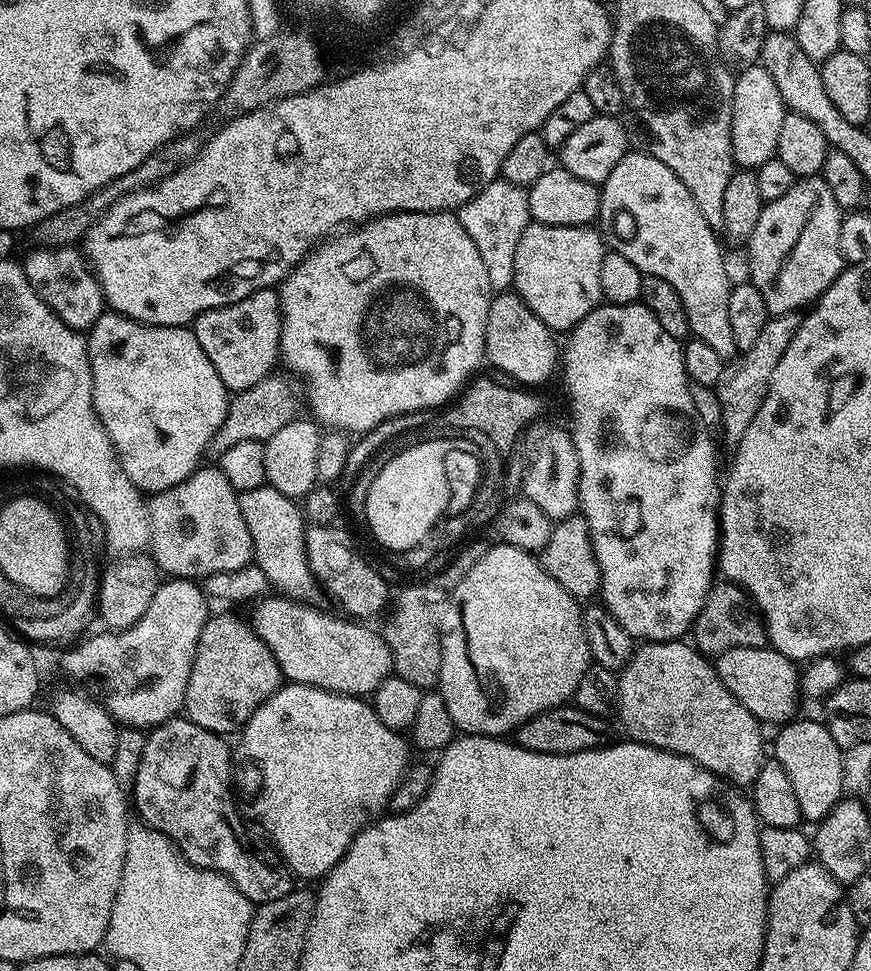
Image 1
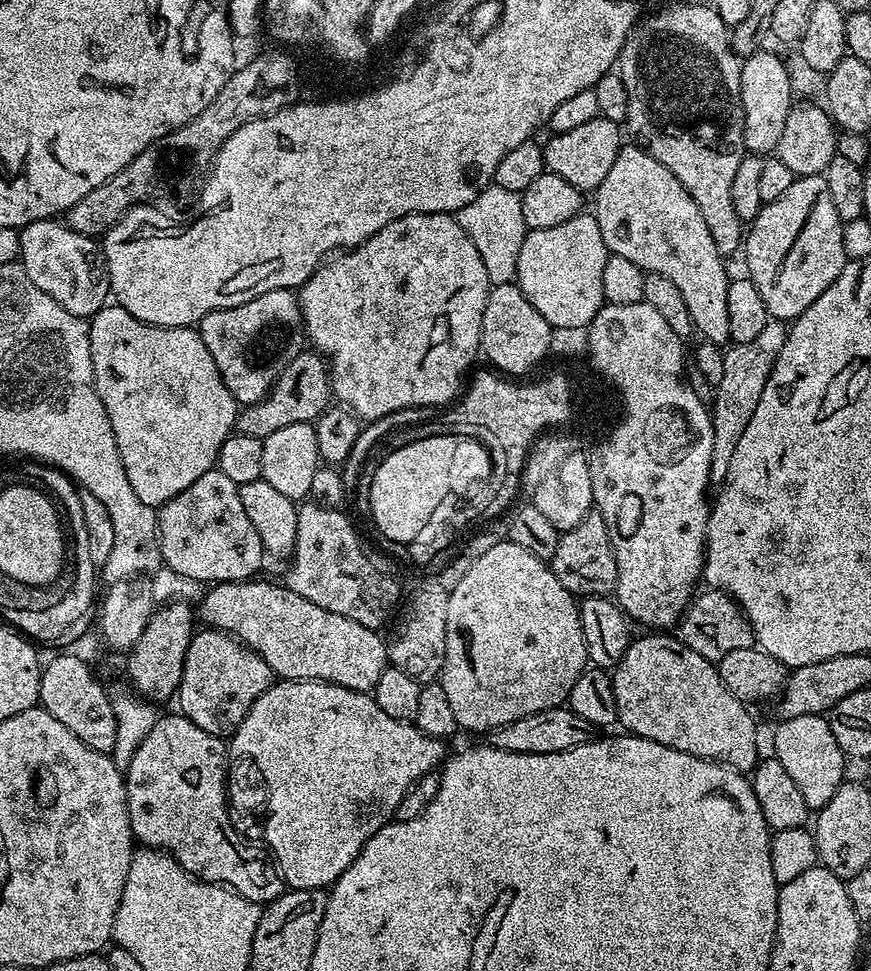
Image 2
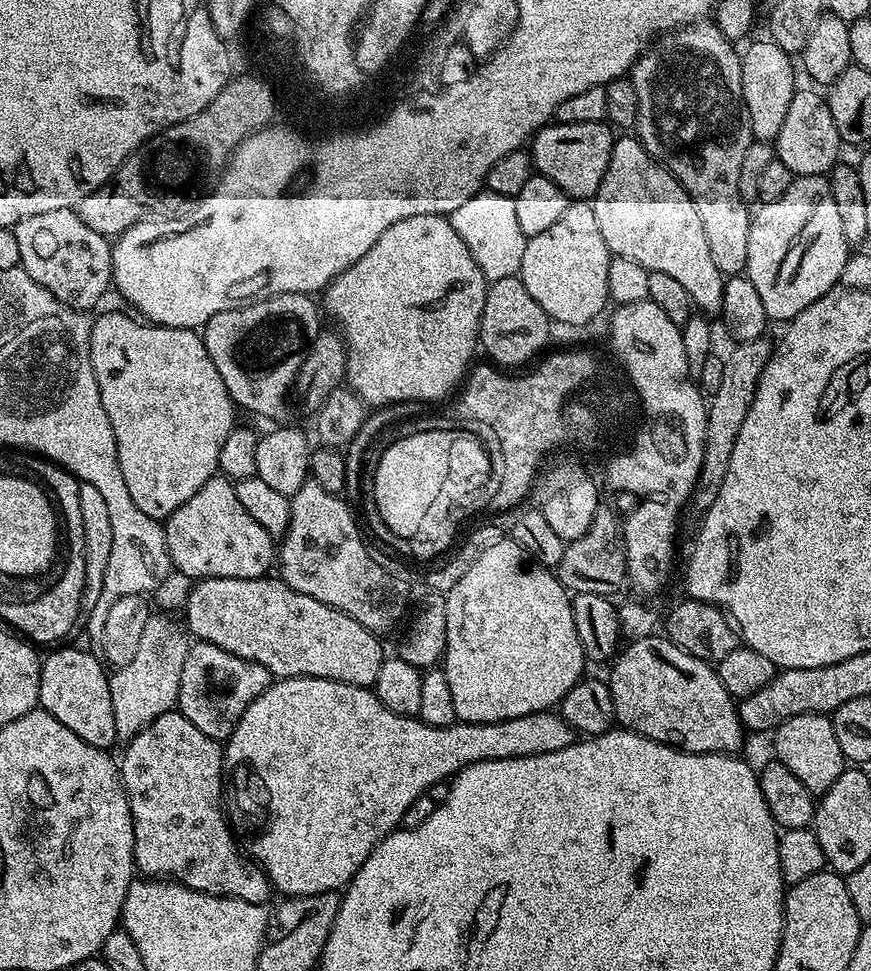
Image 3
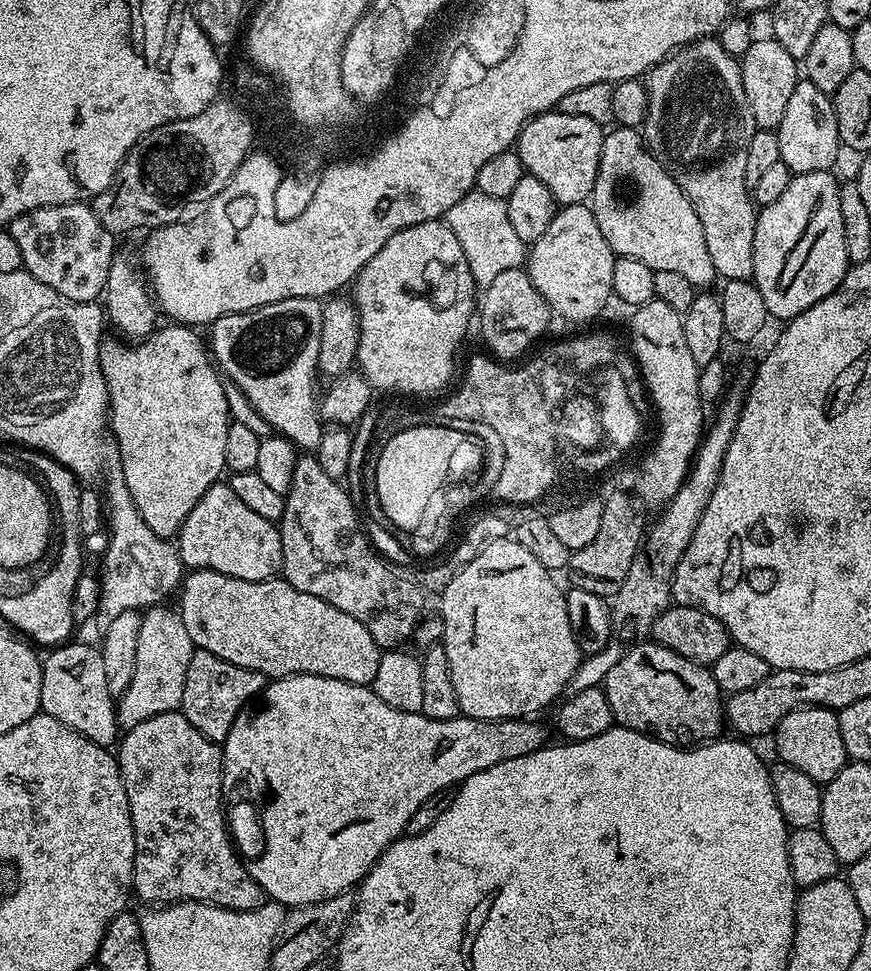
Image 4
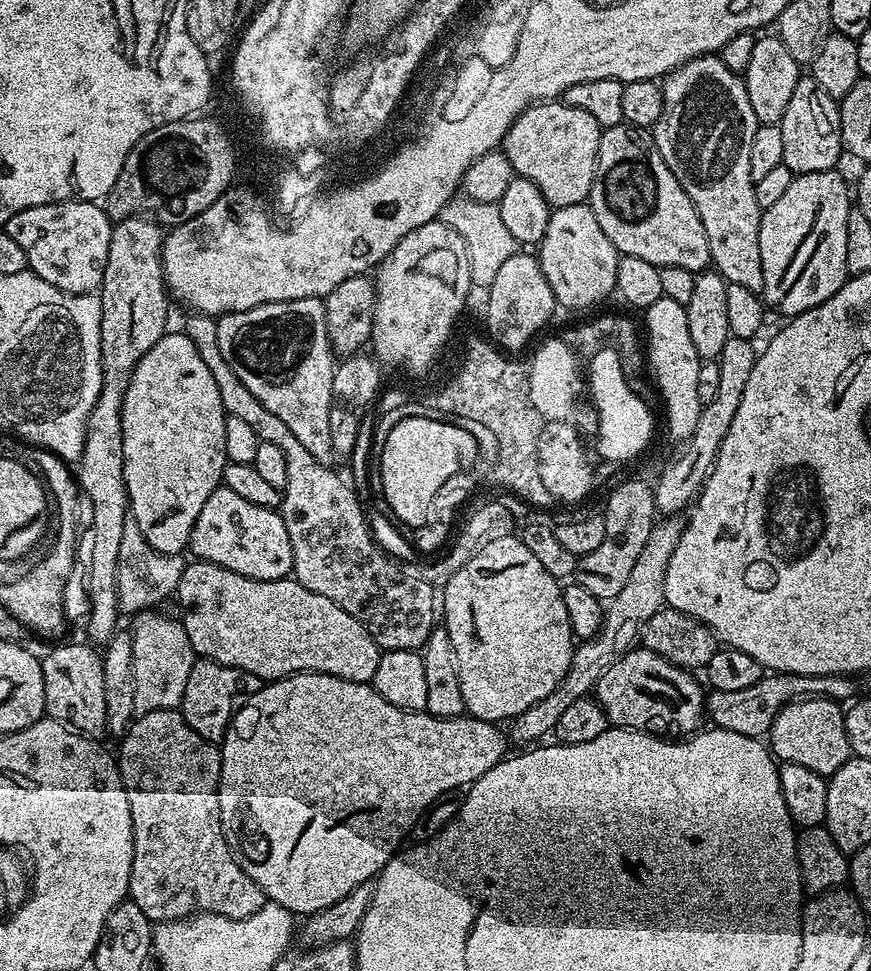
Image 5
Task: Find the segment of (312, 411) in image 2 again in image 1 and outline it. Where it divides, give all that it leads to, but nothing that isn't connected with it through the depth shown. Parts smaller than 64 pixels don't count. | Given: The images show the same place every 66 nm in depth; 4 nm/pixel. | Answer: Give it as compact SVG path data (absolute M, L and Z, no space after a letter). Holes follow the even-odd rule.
M273 374L262 378L262 382L254 382L254 386L250 386L250 390L237 392L229 399L226 418L222 422L222 426L218 426L210 445L211 451L214 450L213 453L219 454L230 450L230 446L236 446L238 442L266 441L274 434L278 434L278 430L282 430L282 426L286 426L291 420L297 419L301 415L301 389L291 375L283 375Z

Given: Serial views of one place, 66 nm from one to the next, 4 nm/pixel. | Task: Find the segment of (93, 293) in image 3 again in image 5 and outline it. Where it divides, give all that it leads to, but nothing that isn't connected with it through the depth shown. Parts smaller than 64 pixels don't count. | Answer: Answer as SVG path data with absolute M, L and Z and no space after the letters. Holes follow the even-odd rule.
M63 200L61 204L43 204L16 212L14 218L2 226L2 231L26 250L33 274L50 282L50 286L58 286L58 290L77 296L96 292L104 280L113 227L114 221L99 203Z

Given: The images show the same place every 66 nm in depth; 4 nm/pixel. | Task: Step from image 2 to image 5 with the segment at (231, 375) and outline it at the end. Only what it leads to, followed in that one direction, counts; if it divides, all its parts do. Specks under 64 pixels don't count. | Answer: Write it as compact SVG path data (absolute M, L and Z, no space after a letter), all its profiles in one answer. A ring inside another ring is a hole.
M298 298L270 302L262 306L254 306L241 312L226 312L216 320L218 330L218 346L222 349L222 358L230 362L230 370L242 378L242 383L270 414L282 418L294 438L318 458L318 462L326 465L333 463L332 443L330 442L330 410L334 403L332 383L334 370L338 363L332 351L332 343L328 337L328 323L324 301L320 298Z

